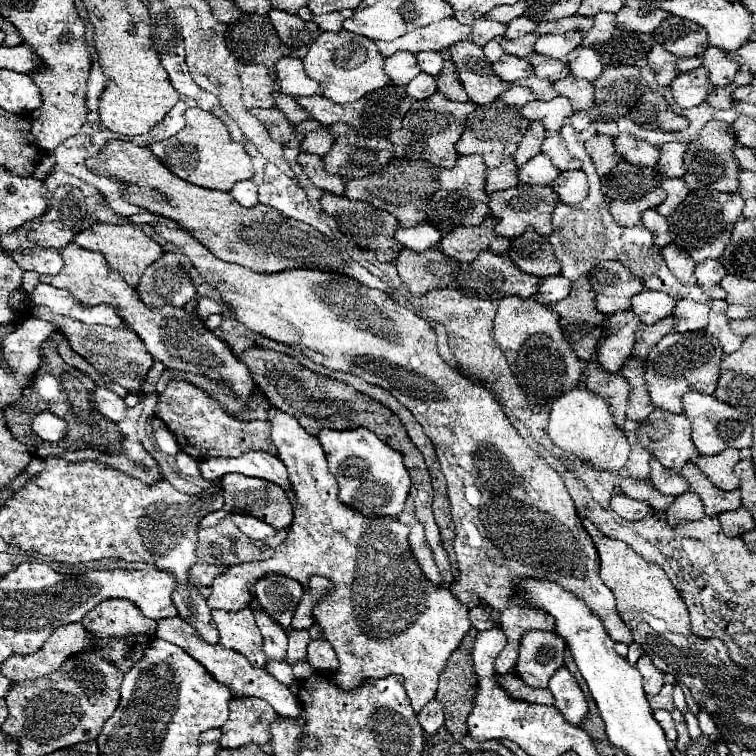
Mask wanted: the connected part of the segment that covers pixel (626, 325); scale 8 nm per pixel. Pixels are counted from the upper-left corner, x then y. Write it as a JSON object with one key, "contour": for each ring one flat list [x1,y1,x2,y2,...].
{"contour":[[630,310,616,312,606,318,604,330,608,330,608,334,598,340,596,348,596,360,606,372,618,372,622,362,630,356,638,324,640,320]]}

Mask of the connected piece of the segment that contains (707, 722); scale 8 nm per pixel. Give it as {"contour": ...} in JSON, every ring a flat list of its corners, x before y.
{"contour":[[704,710,698,712,698,722,700,722,700,728,704,732,704,736,708,736,712,742,718,742,718,730,710,718,710,714,706,714]]}

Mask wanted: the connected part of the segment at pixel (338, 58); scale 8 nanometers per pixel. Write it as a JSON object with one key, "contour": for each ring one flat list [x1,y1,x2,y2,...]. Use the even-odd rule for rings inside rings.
{"contour":[[348,30,322,32,308,50,302,64,306,74,320,84,322,96,338,104,354,102,364,94,388,84,388,76,384,74,384,58,378,52,374,40,360,34,352,34]]}

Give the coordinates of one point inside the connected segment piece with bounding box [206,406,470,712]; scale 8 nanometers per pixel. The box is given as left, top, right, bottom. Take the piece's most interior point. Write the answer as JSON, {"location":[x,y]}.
{"location":[383,617]}

